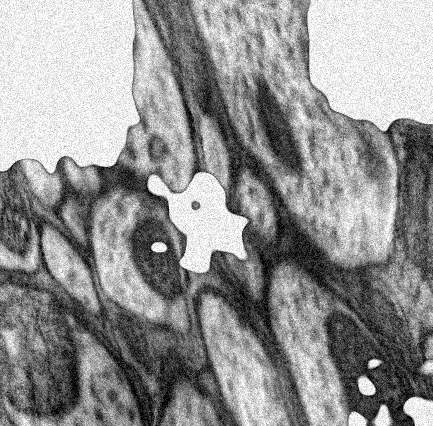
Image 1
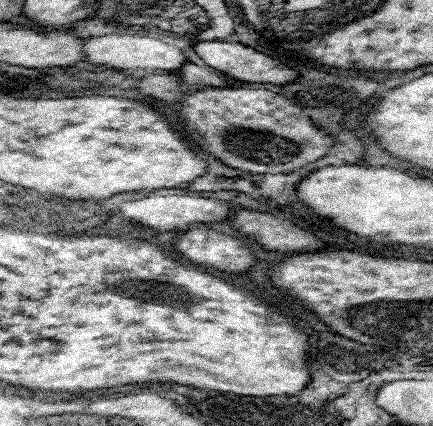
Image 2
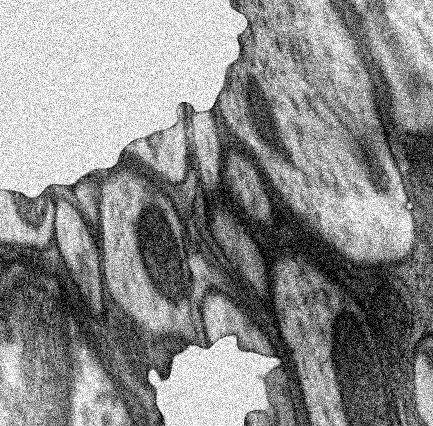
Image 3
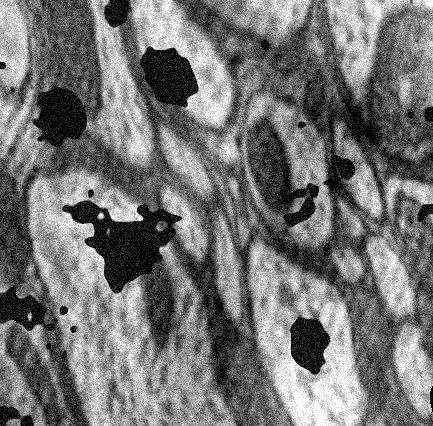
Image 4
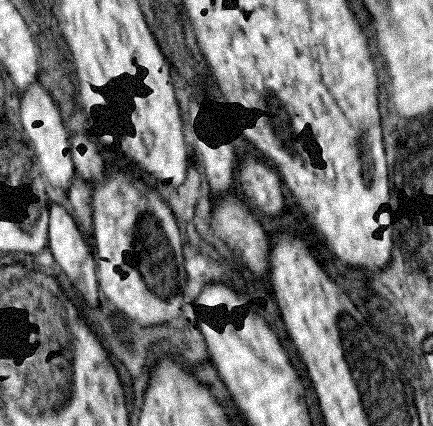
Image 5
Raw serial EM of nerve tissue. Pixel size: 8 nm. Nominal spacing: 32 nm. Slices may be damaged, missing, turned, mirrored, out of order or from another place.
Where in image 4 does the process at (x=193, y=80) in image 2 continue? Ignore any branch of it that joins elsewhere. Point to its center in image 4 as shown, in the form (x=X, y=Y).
(x=350, y=222)

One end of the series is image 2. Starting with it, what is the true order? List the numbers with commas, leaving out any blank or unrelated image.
2, 4, 1, 3, 5

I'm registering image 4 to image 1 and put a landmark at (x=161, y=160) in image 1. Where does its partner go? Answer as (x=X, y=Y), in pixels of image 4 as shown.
(x=280, y=283)

